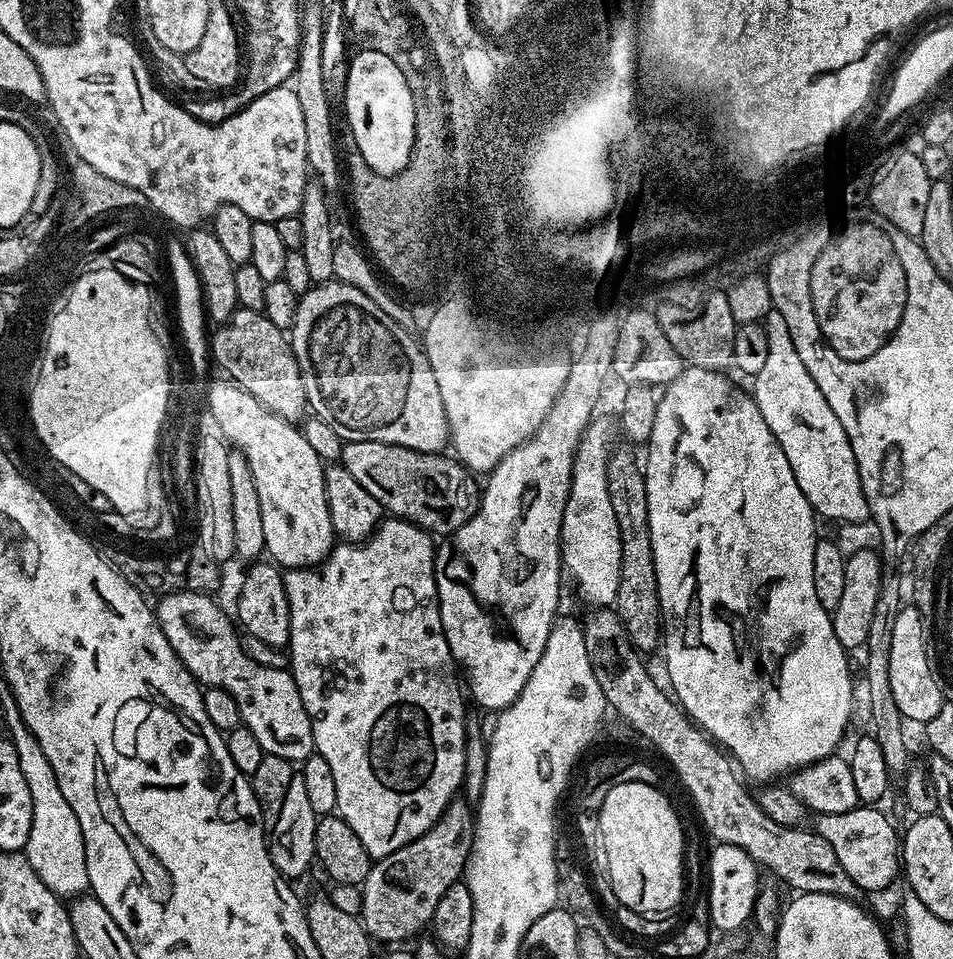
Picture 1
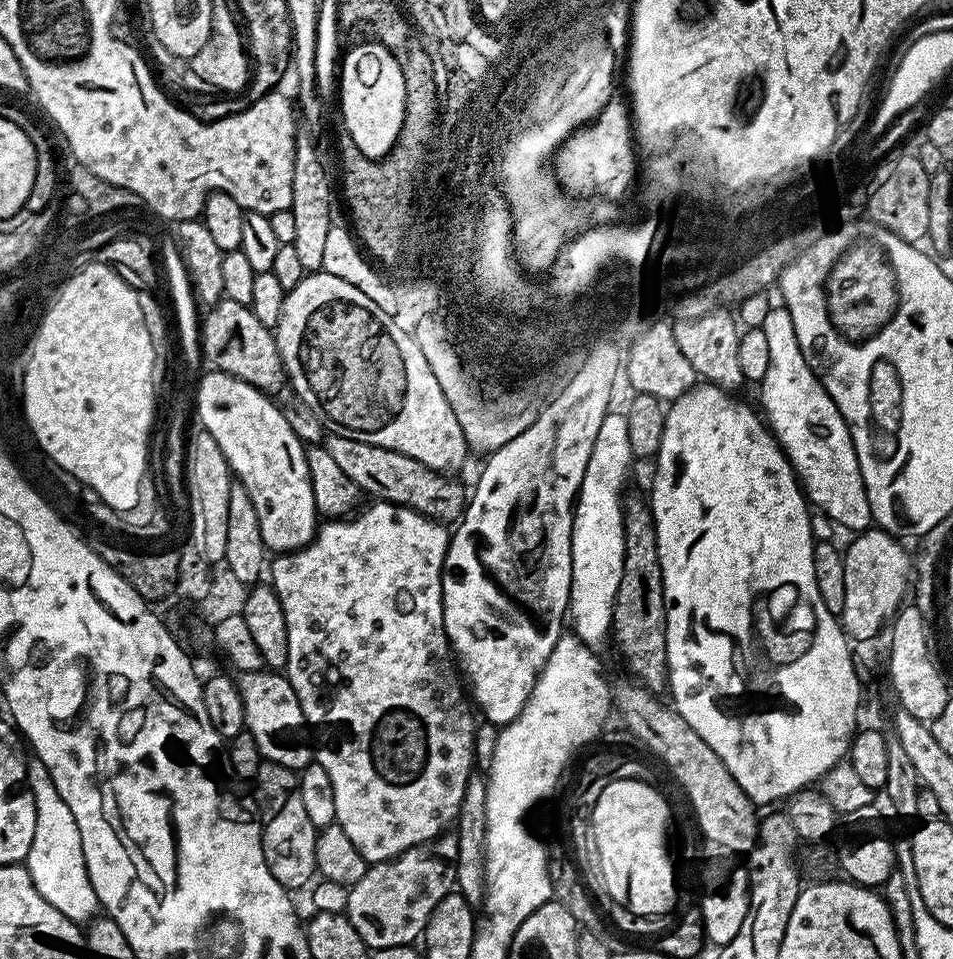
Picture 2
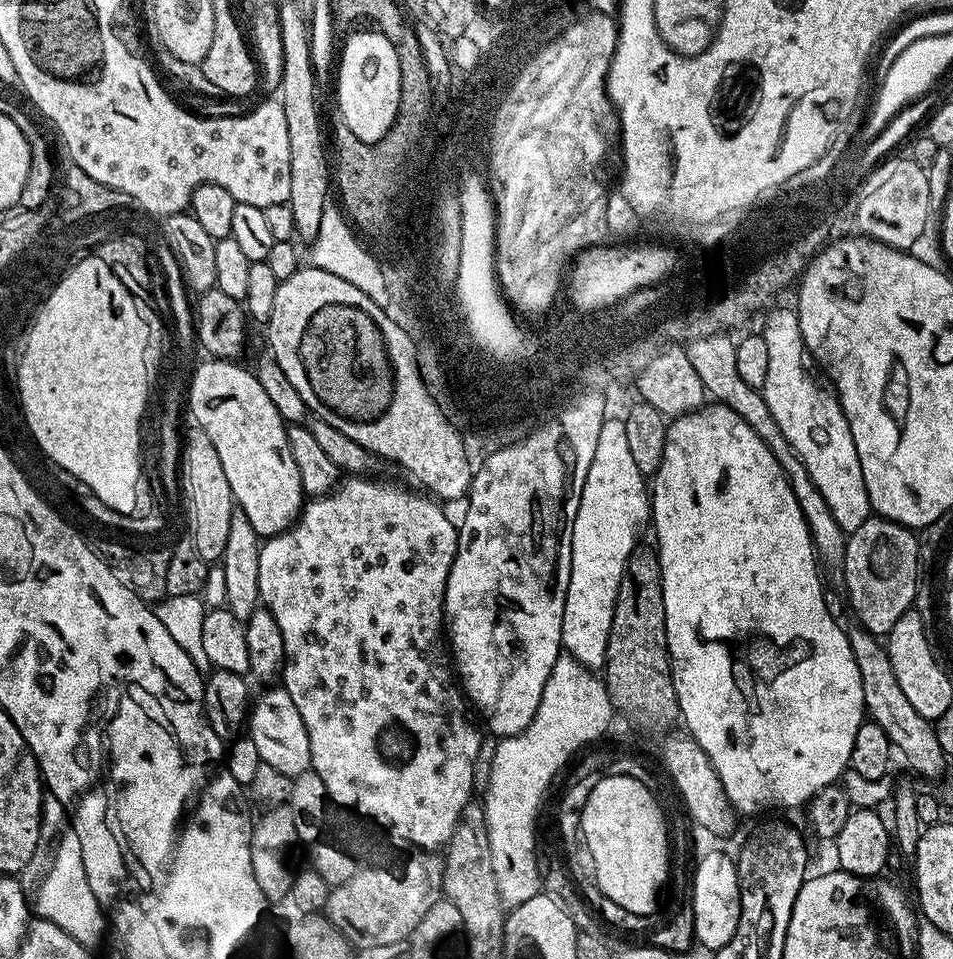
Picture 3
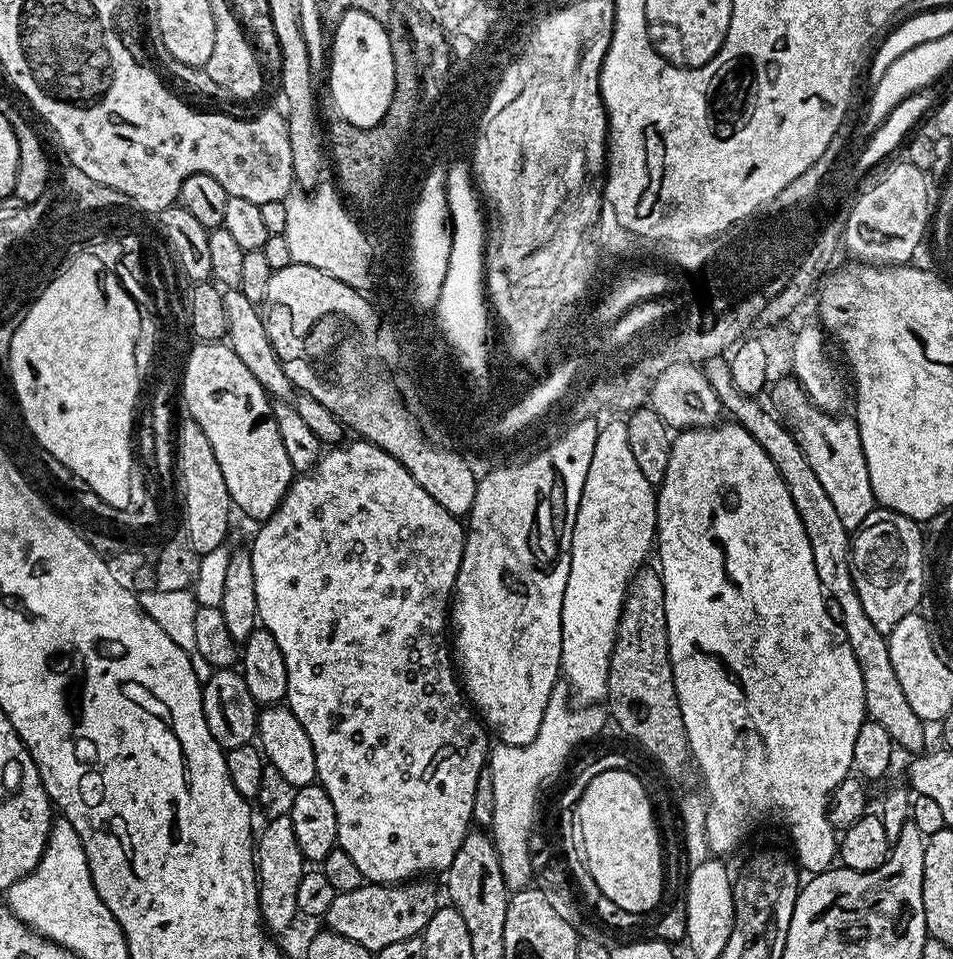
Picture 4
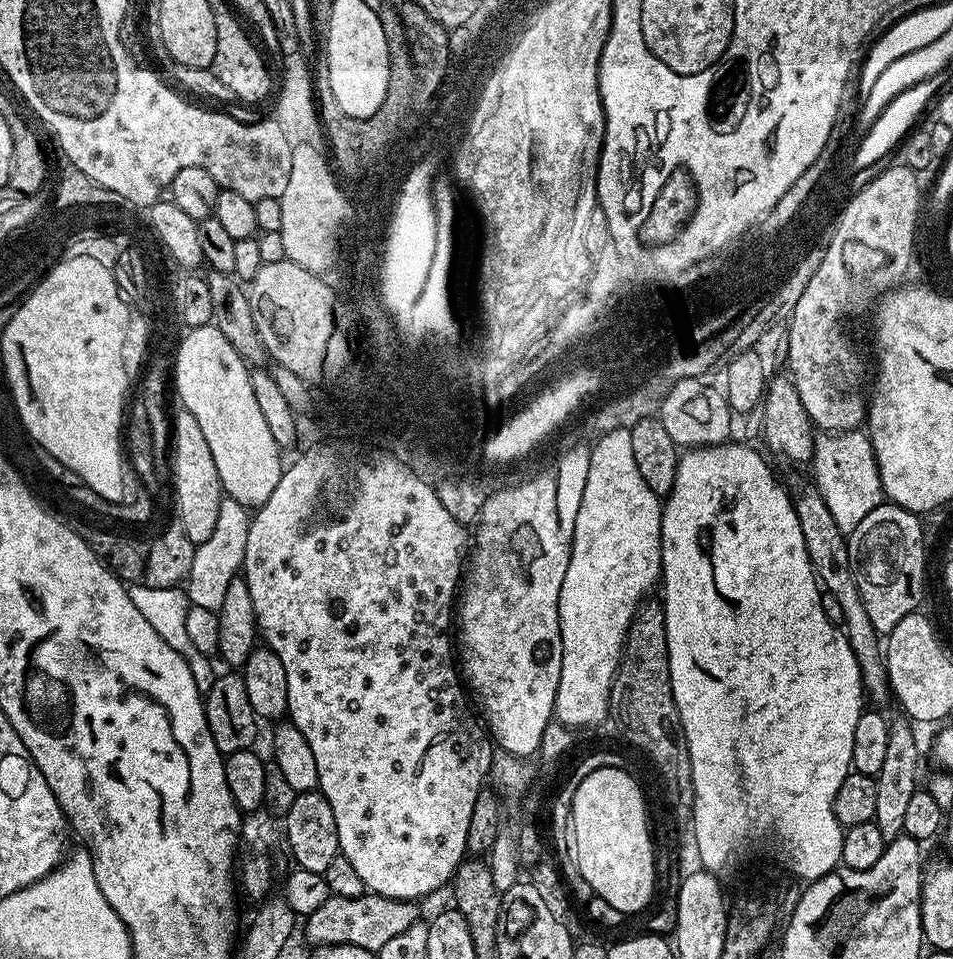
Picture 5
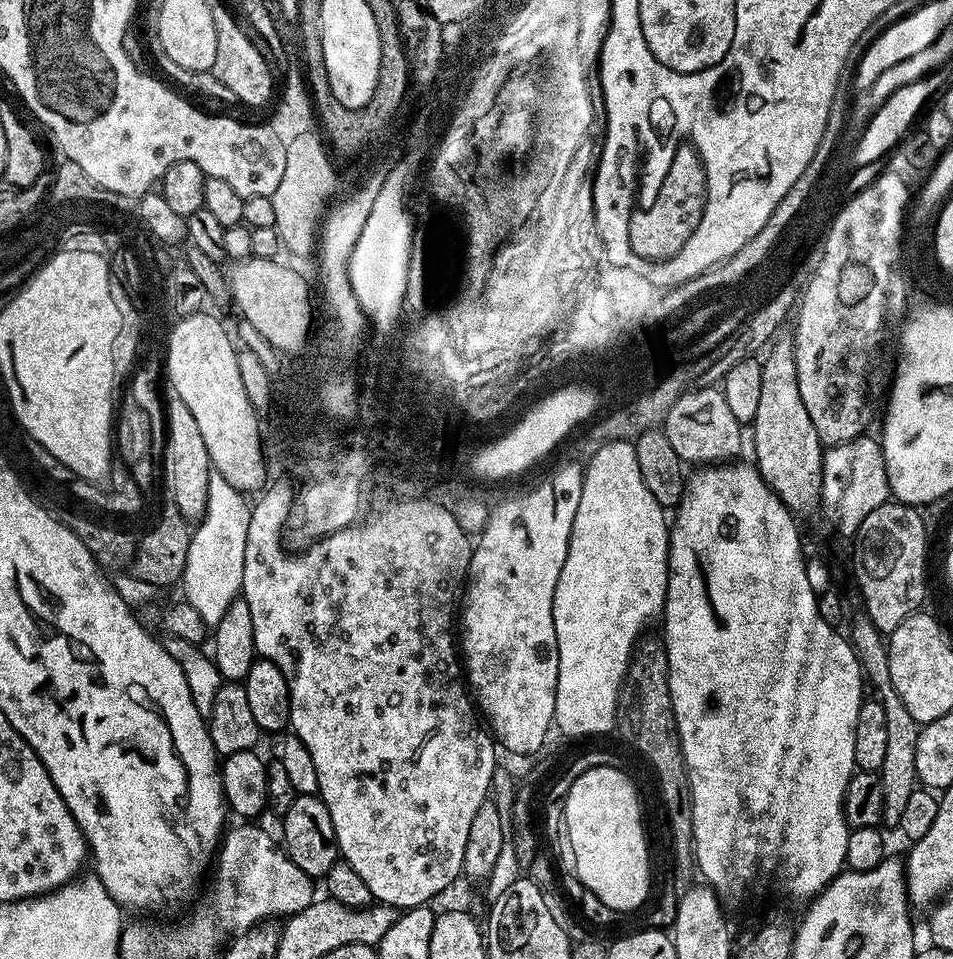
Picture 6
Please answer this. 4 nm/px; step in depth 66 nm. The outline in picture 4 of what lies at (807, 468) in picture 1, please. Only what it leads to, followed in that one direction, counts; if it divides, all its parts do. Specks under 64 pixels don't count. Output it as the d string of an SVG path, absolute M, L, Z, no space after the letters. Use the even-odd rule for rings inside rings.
M787 379L771 385L772 396L780 403L785 416L783 419L798 442L798 446L802 446L806 454L806 462L810 462L818 482L822 482L830 502L834 502L834 507L842 518L842 526L855 530L864 521L866 514L872 512L876 504L870 486L870 474L866 470L862 438L858 434L855 419L840 420L844 418L837 418L833 413L823 412L821 408L810 402L810 398L804 393L797 380Z

